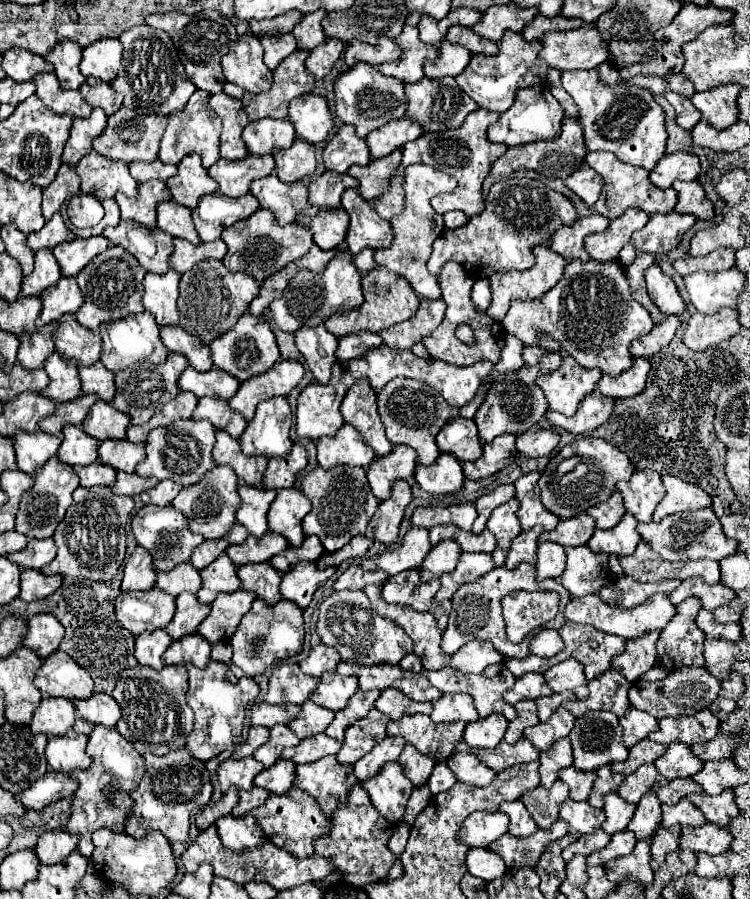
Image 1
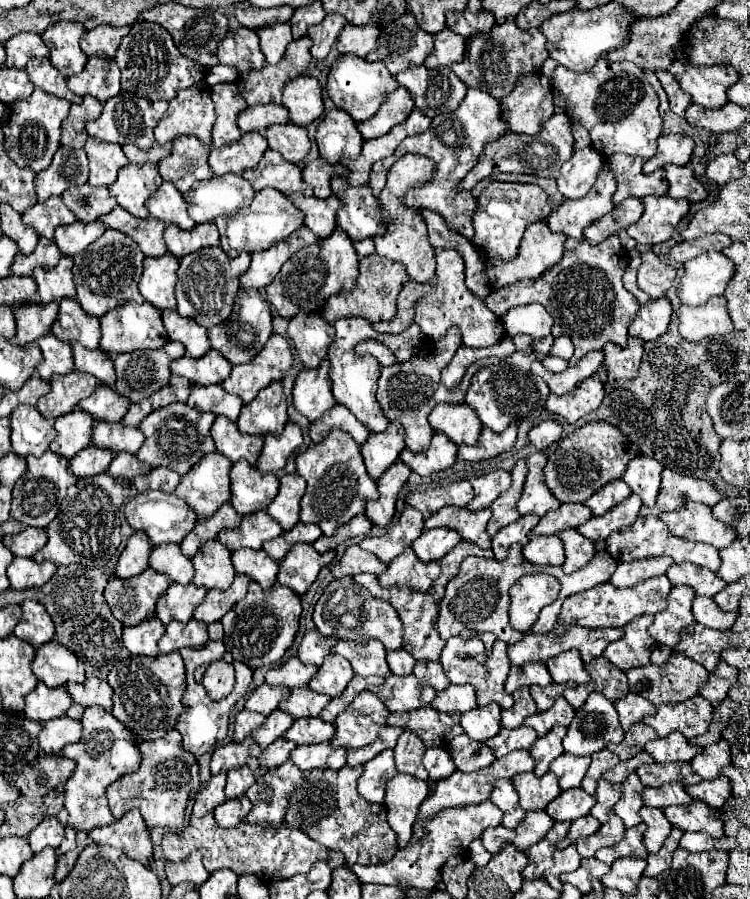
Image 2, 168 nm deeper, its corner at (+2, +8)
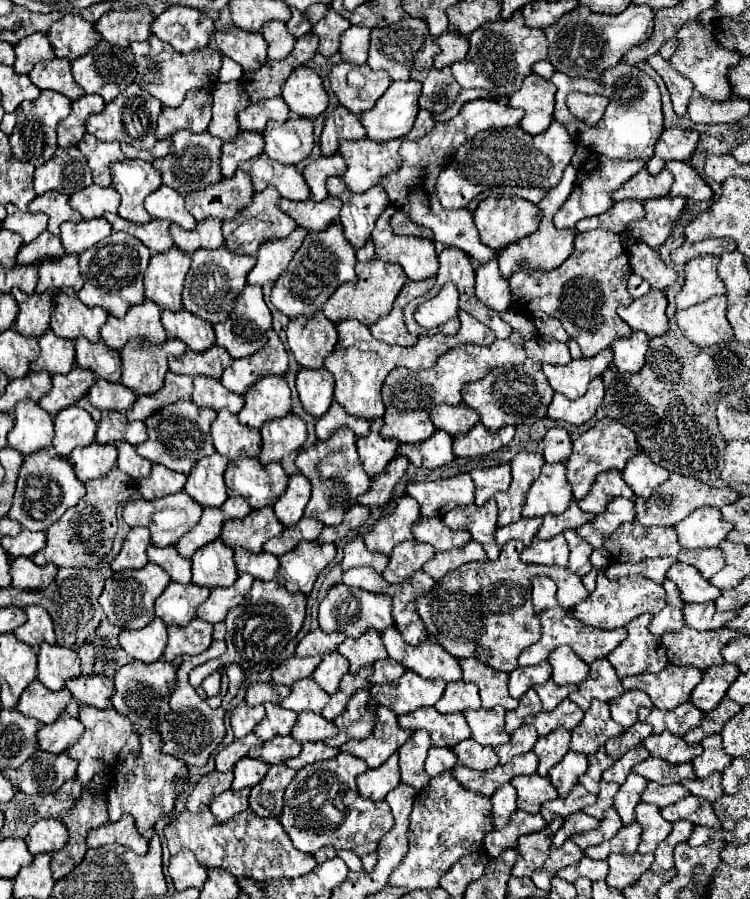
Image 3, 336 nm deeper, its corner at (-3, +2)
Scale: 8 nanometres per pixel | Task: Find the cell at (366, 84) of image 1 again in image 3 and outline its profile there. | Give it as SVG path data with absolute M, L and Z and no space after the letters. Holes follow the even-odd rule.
M340 62L330 72L330 88L340 104L354 114L372 108L390 86L390 76L384 70L372 70L366 64L356 66Z

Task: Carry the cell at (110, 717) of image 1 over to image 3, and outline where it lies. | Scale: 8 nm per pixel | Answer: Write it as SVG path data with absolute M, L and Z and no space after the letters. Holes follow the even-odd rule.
M80 674L66 682L66 688L80 704L88 704L94 708L110 706L110 698L114 692L114 684L108 676L102 674Z

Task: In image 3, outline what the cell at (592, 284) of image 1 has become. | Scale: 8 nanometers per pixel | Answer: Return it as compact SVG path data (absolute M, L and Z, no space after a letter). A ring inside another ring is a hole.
M602 230L582 232L576 234L574 254L558 268L516 272L510 278L512 308L522 312L542 310L552 314L564 324L564 330L582 348L582 354L590 358L608 348L614 338L632 334L632 328L616 312L618 306L632 302L626 288L630 274L628 252L618 234Z

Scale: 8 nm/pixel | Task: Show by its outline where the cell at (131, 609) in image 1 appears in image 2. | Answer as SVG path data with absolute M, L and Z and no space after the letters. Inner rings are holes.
M149 568L127 580L113 578L105 588L105 600L119 622L125 626L135 626L155 616L155 606L169 584L171 582L167 576L155 574Z

